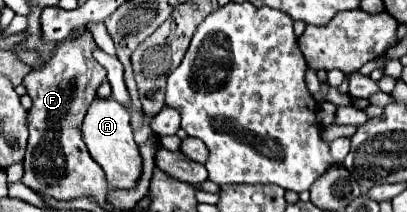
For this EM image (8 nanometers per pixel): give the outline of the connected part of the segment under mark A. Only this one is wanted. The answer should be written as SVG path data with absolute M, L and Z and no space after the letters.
M112 97L108 99L94 99L88 107L86 119L82 123L84 143L92 155L92 159L104 169L106 181L112 189L134 189L142 175L142 155L138 151L138 145L132 137L130 127L130 113L116 103Z

